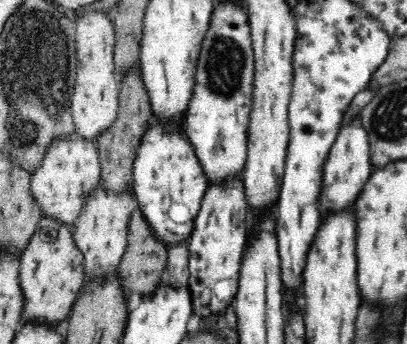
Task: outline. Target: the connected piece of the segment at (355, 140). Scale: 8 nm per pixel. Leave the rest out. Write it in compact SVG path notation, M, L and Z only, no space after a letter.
M360 113L350 117L348 123L343 123L339 134L335 139L331 152L324 164L323 184L320 196L320 211L326 215L326 211L342 209L352 205L358 199L366 181L375 170L371 165L371 151L367 129L364 129Z

